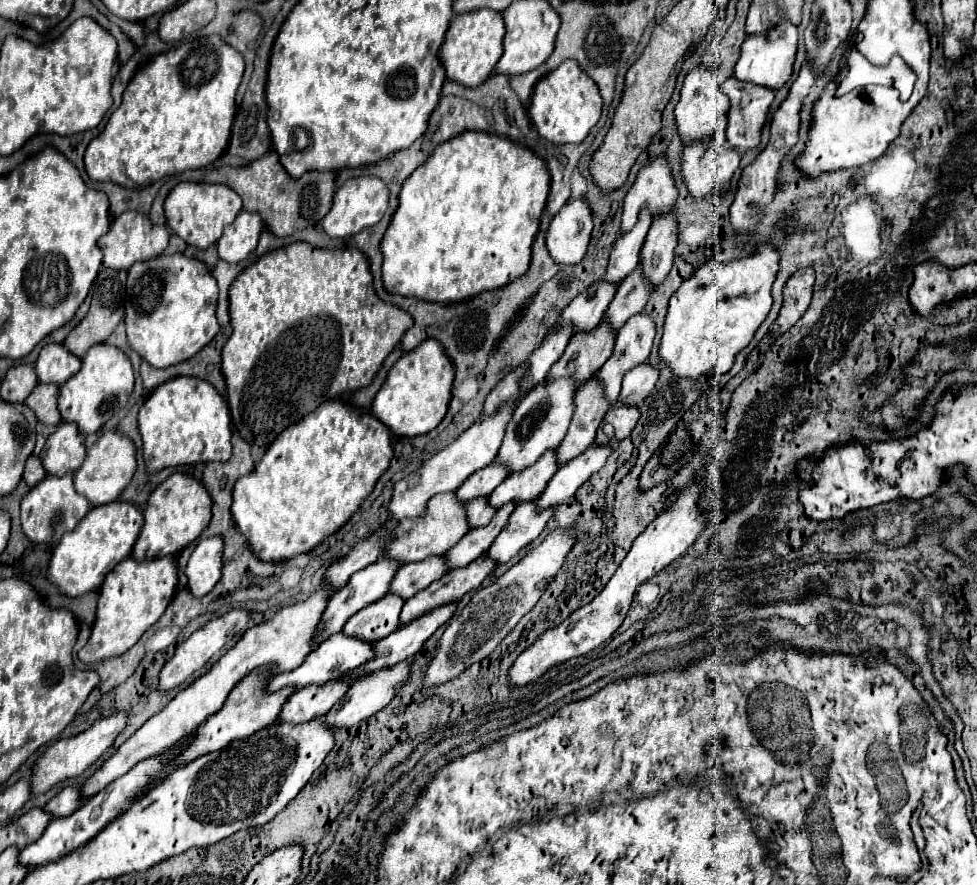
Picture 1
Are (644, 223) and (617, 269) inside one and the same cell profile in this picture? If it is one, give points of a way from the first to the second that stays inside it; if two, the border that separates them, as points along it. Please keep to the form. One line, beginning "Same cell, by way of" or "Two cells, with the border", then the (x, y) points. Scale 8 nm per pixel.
Same cell, by way of (629, 246)

